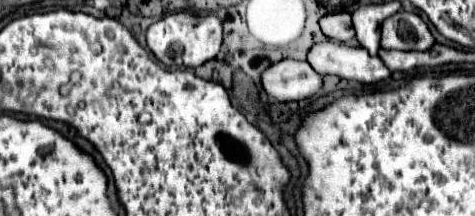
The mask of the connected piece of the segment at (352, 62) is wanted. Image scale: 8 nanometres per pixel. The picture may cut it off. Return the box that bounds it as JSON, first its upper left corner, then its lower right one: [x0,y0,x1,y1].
[308,43,392,83]

